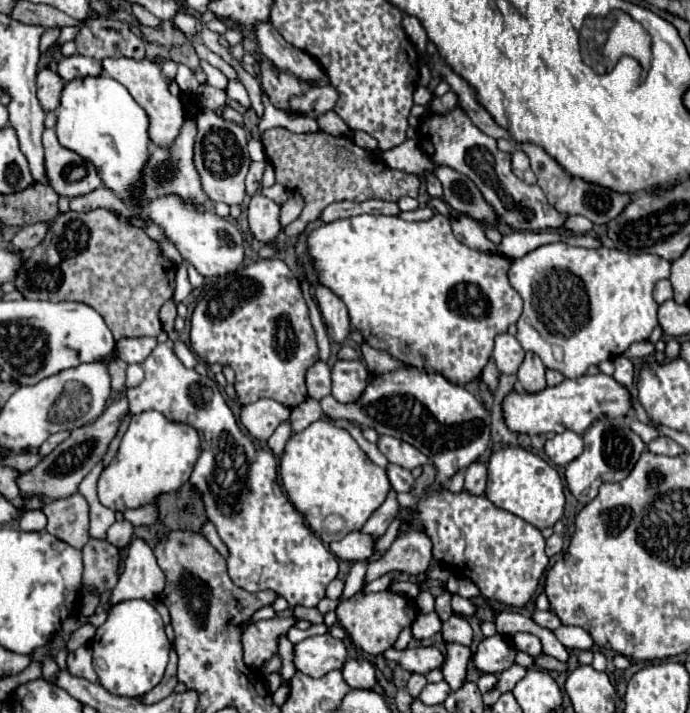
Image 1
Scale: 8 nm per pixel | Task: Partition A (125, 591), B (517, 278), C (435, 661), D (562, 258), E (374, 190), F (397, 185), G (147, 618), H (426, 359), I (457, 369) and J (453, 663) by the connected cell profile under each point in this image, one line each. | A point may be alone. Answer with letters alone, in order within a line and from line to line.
A
B D
C
E F
G
H I
J

